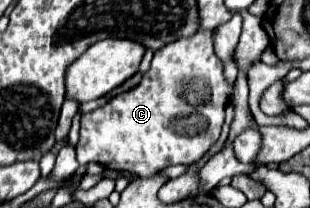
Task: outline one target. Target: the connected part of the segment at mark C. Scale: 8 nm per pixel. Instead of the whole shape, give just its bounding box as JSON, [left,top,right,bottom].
[77,29,231,177]

